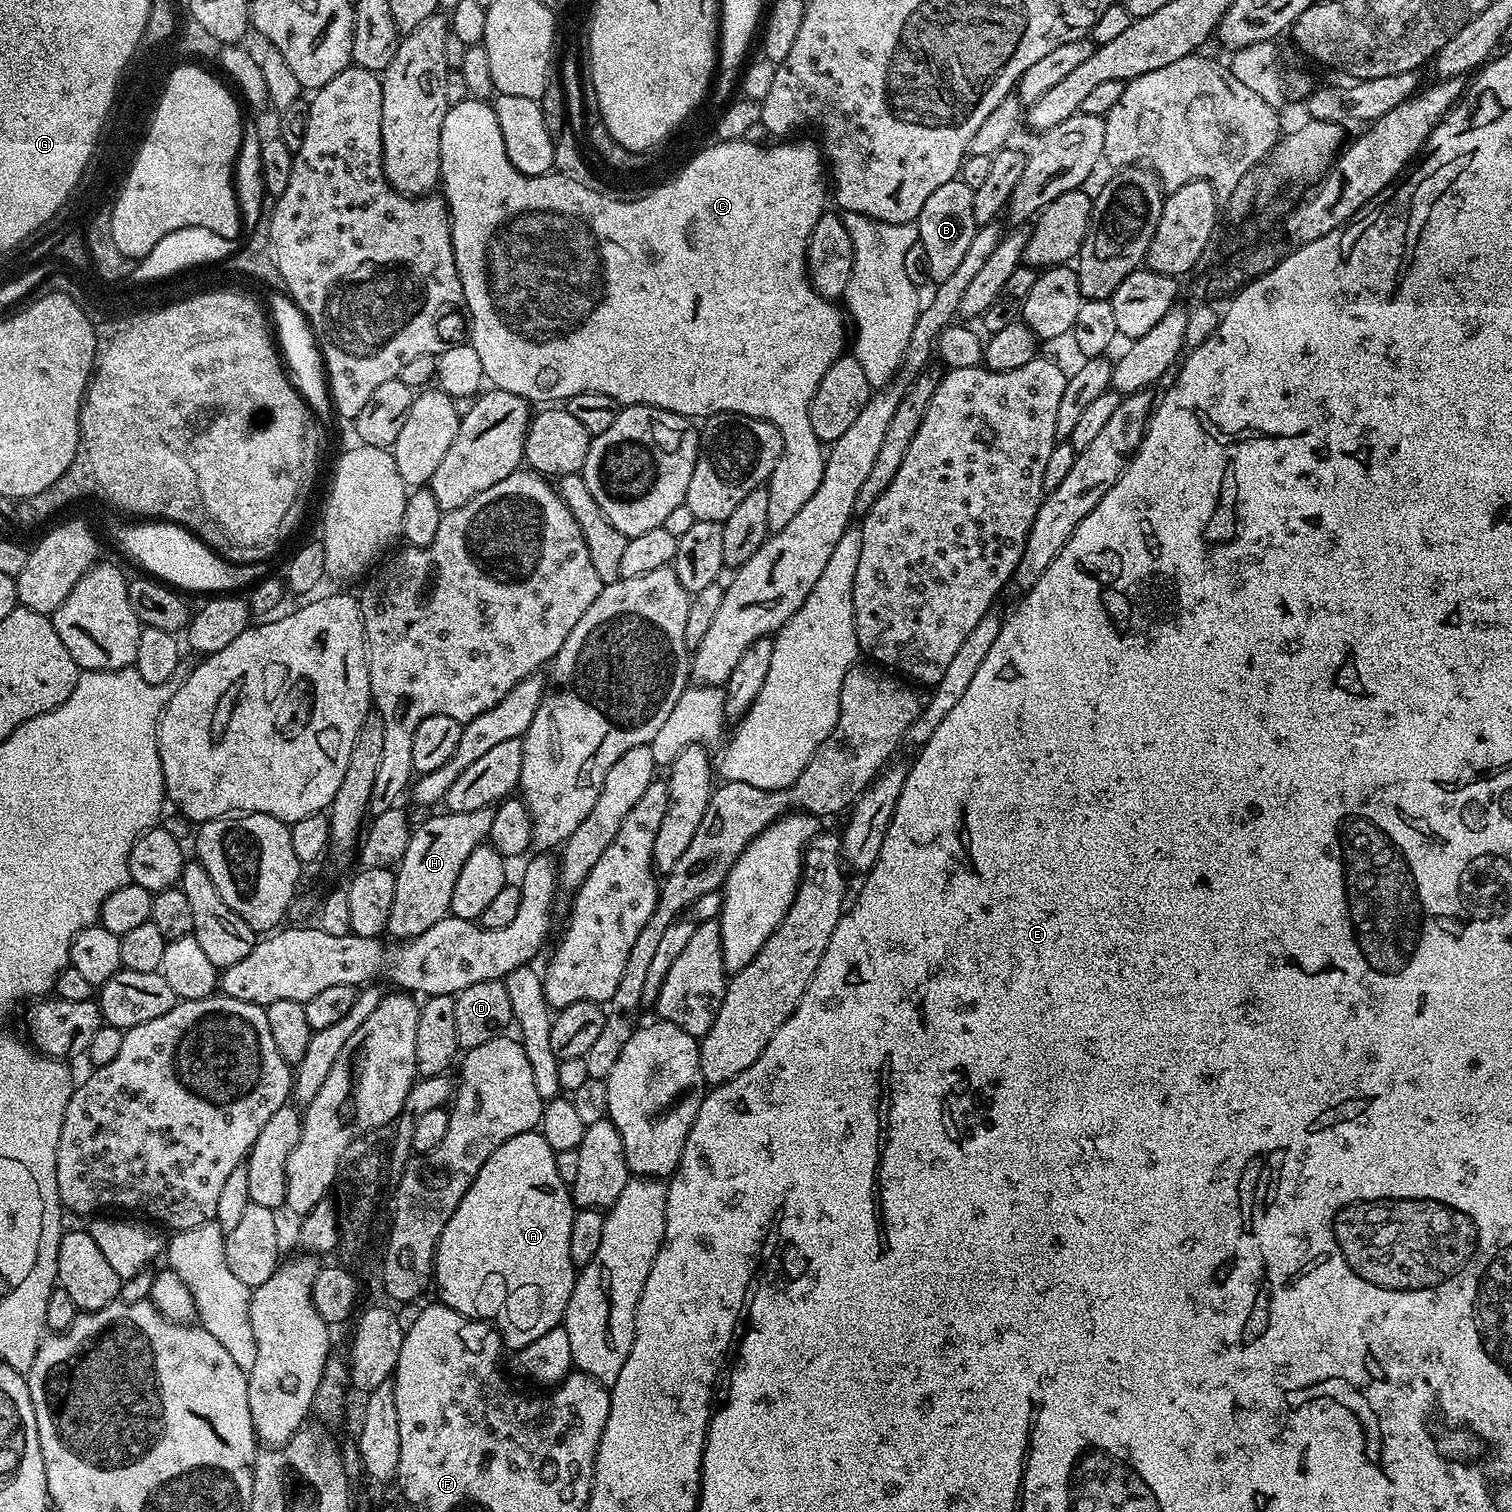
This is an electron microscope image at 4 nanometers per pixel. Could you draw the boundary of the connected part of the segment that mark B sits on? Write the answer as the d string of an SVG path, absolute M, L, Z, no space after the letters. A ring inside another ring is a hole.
M959 178L946 182L946 186L938 186L938 190L926 198L926 206L922 206L914 222L920 231L919 244L926 250L930 261L930 281L950 278L962 263L970 242L974 242L978 227L974 222L974 190Z

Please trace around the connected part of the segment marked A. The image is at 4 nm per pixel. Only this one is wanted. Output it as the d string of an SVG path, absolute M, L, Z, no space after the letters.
M533 1130L502 1142L502 1146L498 1146L498 1150L486 1158L470 1190L466 1190L462 1202L458 1202L450 1222L446 1222L440 1239L436 1241L434 1288L436 1284L440 1291L439 1303L458 1310L458 1314L463 1316L488 1320L499 1310L500 1300L506 1299L508 1292L529 1288L532 1292L548 1292L548 1300L542 1301L533 1310L532 1316L536 1320L521 1322L521 1334L533 1340L557 1327L564 1319L564 1311L578 1275L577 1265L570 1258L573 1215L572 1193L569 1185L558 1178L556 1152L547 1144L542 1132Z

